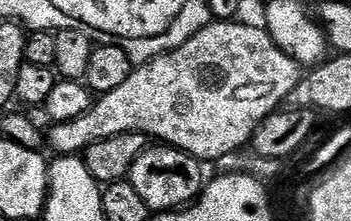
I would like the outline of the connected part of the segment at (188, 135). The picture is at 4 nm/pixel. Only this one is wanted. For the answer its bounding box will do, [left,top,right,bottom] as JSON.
[48,19,300,161]

